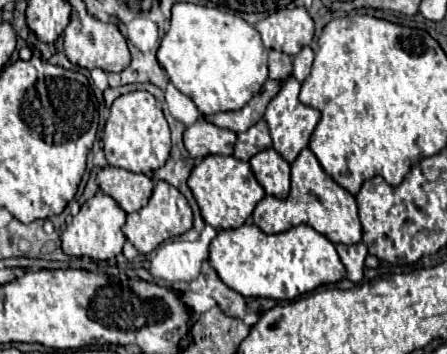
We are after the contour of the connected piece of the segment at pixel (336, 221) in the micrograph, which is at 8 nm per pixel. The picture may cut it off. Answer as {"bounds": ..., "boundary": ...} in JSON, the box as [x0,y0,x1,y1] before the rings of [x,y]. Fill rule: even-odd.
{"bounds":[252,147,362,243],"boundary":[[[306,147],[300,151],[296,161],[292,163],[292,189],[286,199],[278,197],[264,197],[254,213],[252,221],[264,233],[282,233],[286,229],[306,223],[314,227],[318,233],[324,233],[332,243],[360,243],[362,241],[362,225],[358,221],[358,207],[356,197],[340,187],[318,163],[316,155]]]}

